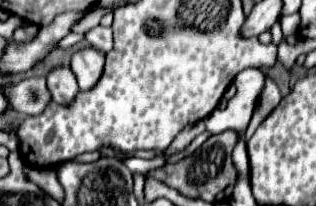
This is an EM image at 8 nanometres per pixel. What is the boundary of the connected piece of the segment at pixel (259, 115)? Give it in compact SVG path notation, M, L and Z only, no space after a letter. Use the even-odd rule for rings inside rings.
M266 79L266 85L264 85L260 97L258 97L258 103L256 103L256 111L254 111L252 121L250 121L248 129L246 129L246 144L251 138L252 133L256 131L256 127L274 111L274 107L280 103L280 99L282 99L282 97L280 97L278 85L276 85L274 81L270 81L270 79Z

